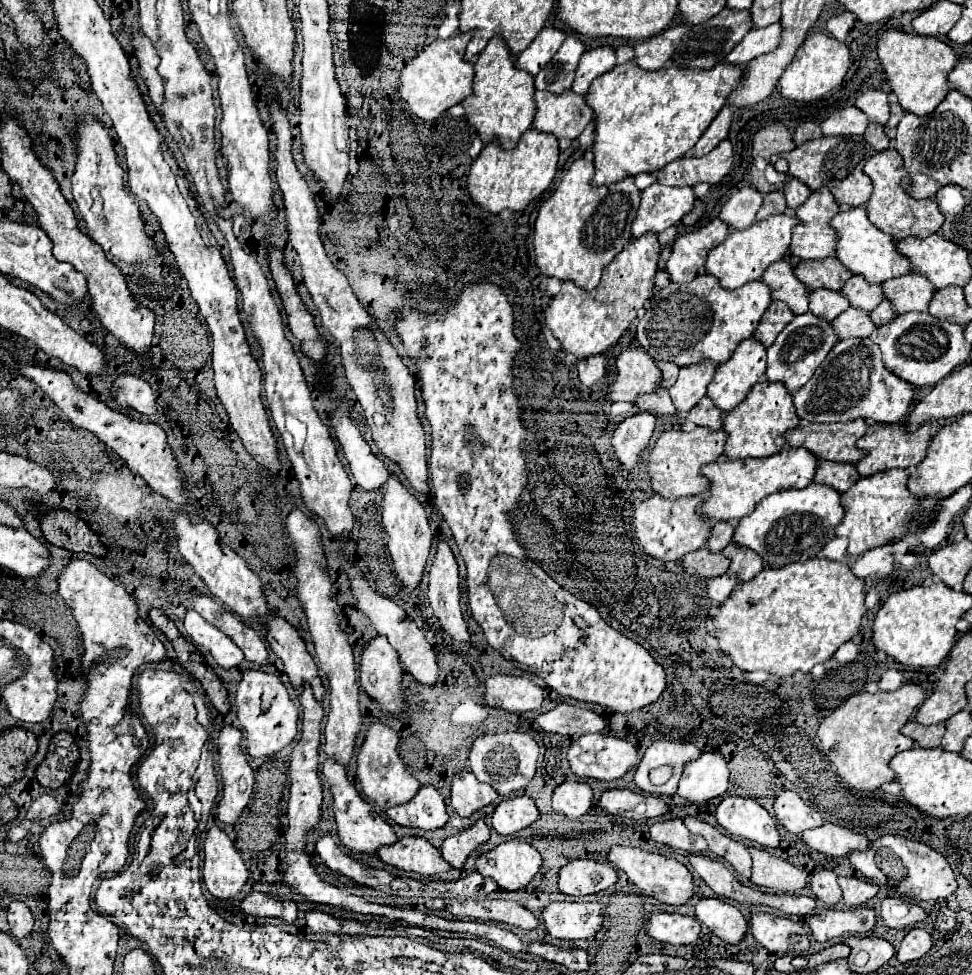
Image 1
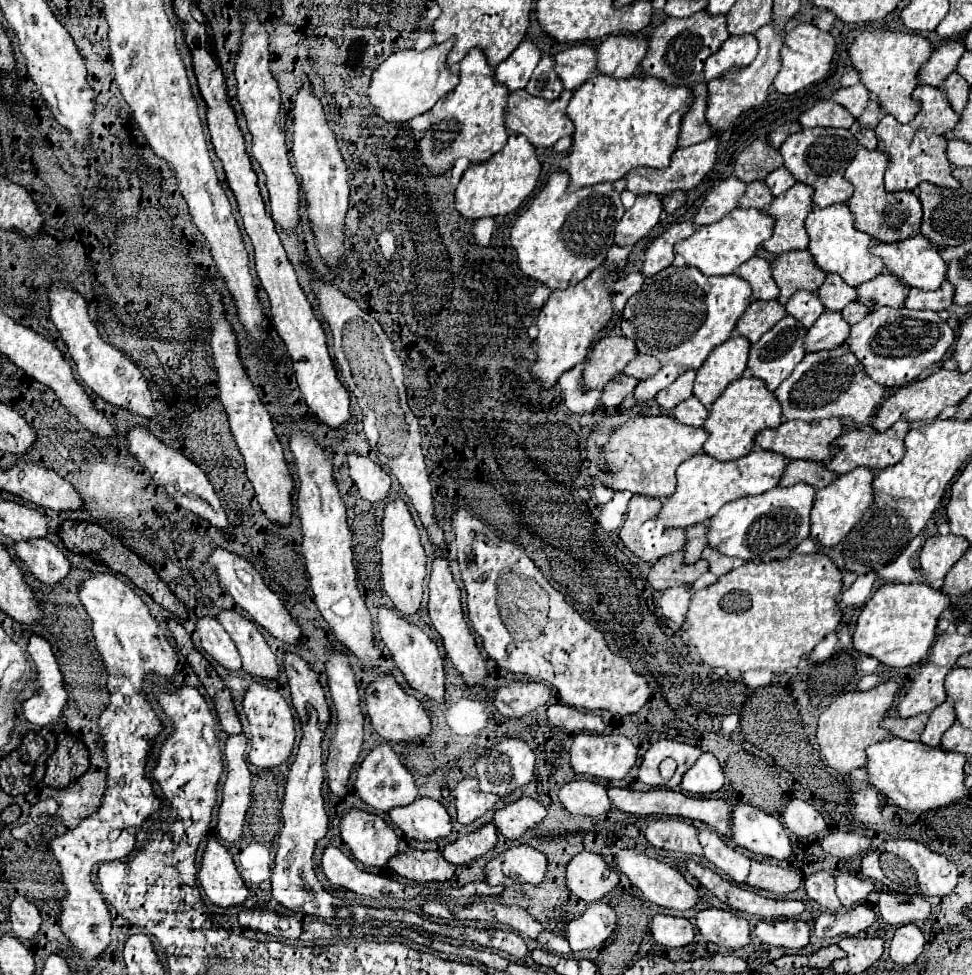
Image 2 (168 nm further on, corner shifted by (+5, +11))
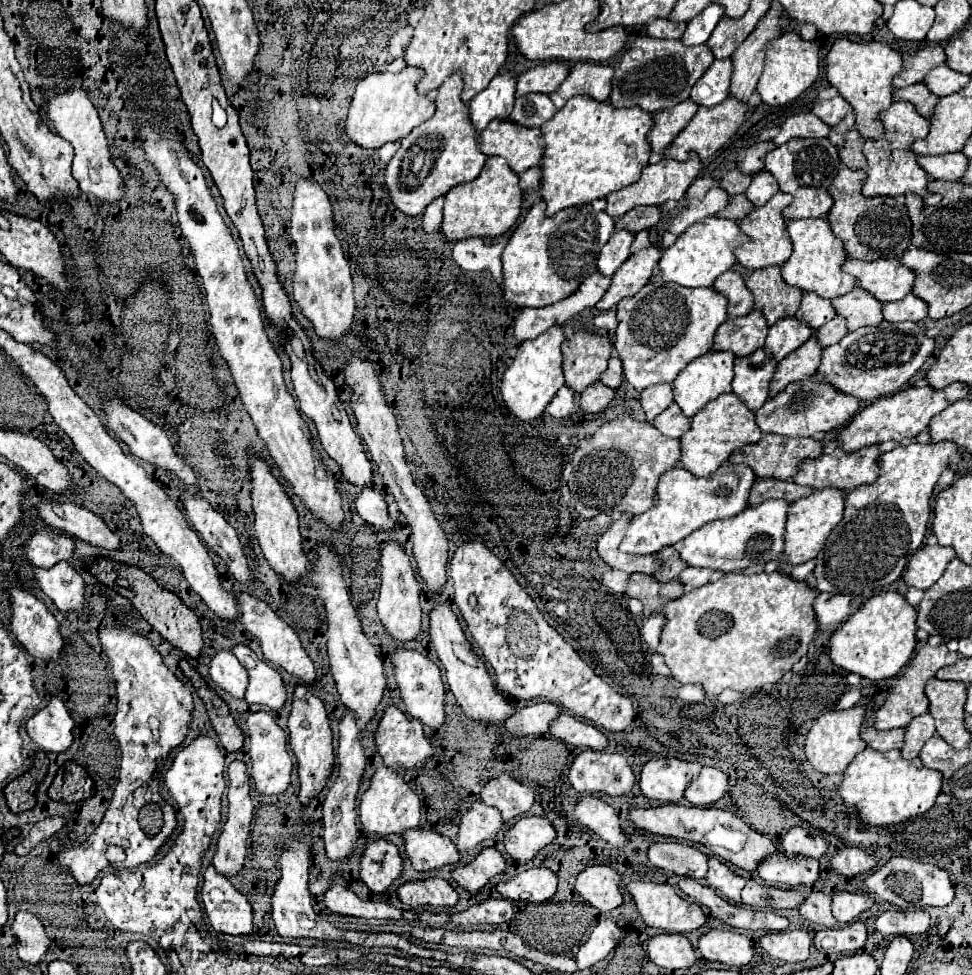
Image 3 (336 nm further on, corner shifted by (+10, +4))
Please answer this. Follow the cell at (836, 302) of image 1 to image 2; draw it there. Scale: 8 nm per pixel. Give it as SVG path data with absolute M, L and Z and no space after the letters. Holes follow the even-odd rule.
M805 290L793 294L793 298L789 298L789 302L785 304L785 314L797 318L805 328L811 328L823 310L825 308L821 306L821 302L817 302L817 294Z

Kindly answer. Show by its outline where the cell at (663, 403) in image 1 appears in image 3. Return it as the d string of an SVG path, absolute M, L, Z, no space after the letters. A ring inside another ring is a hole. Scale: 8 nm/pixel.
M596 381L584 393L580 393L580 407L586 413L600 413L600 411L604 411L612 403L614 395L616 395L616 389Z

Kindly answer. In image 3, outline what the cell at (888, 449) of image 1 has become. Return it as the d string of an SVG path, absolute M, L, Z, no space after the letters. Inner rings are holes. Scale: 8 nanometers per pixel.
M870 445L870 447L862 447L854 453L844 451L842 447L836 447L832 453L822 453L820 457L812 459L812 461L802 461L800 471L794 475L794 481L800 485L810 485L814 489L824 489L824 487L834 487L834 489L844 489L844 491L852 491L864 483L872 483L878 477L880 471L880 459L882 449L880 445Z

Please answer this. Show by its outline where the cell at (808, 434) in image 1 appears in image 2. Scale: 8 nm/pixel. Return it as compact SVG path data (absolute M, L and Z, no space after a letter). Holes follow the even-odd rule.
M829 418L829 420L821 420L821 422L801 422L801 420L787 420L783 422L779 428L775 430L761 430L755 438L755 446L759 446L761 450L769 450L769 452L777 452L781 456L785 456L787 460L815 460L815 462L825 462L833 456L833 448L831 442L843 434L843 424L839 422L839 418Z

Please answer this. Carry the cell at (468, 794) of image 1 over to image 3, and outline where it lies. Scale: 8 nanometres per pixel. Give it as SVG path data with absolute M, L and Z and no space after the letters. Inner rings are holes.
M474 801L466 813L462 813L460 825L458 825L458 851L470 851L480 841L490 839L498 833L502 827L502 817L498 809L492 809L484 805L482 801Z

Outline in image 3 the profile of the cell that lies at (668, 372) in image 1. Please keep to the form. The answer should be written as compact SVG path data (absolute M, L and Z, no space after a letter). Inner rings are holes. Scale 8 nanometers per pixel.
M614 353L614 355L612 355L612 361L608 363L608 369L602 373L600 381L602 381L604 385L608 385L608 387L620 387L622 379L624 379L624 375L622 375L622 361L620 361L620 357Z

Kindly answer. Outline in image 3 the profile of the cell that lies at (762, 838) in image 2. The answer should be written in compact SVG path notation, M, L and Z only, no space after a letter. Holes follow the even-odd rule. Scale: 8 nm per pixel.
M778 849L772 857L760 861L756 875L776 887L798 889L812 885L820 875L820 867L812 857L788 857L782 849Z

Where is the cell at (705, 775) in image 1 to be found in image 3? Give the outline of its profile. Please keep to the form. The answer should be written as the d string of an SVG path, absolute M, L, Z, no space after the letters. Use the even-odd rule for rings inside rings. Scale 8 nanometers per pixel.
M704 767L700 777L688 785L684 799L696 807L706 807L718 801L728 791L728 777L716 767Z

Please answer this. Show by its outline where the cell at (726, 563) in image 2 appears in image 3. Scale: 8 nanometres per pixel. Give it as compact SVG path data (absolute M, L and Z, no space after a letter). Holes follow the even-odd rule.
M686 567L680 573L680 581L684 585L690 585L690 587L702 587L702 585L706 585L712 579L712 575L714 575L712 569L692 569L692 567Z

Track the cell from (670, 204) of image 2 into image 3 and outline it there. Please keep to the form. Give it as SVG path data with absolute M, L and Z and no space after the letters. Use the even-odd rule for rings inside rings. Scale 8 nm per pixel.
M638 207L632 209L628 215L624 215L616 227L618 229L630 229L632 233L638 233L642 229L654 227L660 221L660 209L658 207Z

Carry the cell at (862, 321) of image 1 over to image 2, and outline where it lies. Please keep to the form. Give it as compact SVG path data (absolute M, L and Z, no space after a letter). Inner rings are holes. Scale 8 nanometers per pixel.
M823 312L817 322L809 328L803 348L805 352L821 352L833 350L841 346L849 336L849 324L841 318L841 312Z

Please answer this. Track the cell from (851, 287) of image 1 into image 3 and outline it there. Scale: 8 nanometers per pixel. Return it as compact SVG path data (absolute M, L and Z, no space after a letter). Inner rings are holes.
M806 293L802 297L800 309L796 311L796 317L810 323L812 329L818 329L820 325L828 323L834 315L836 315L836 309L832 309L832 301L816 297L816 293Z

